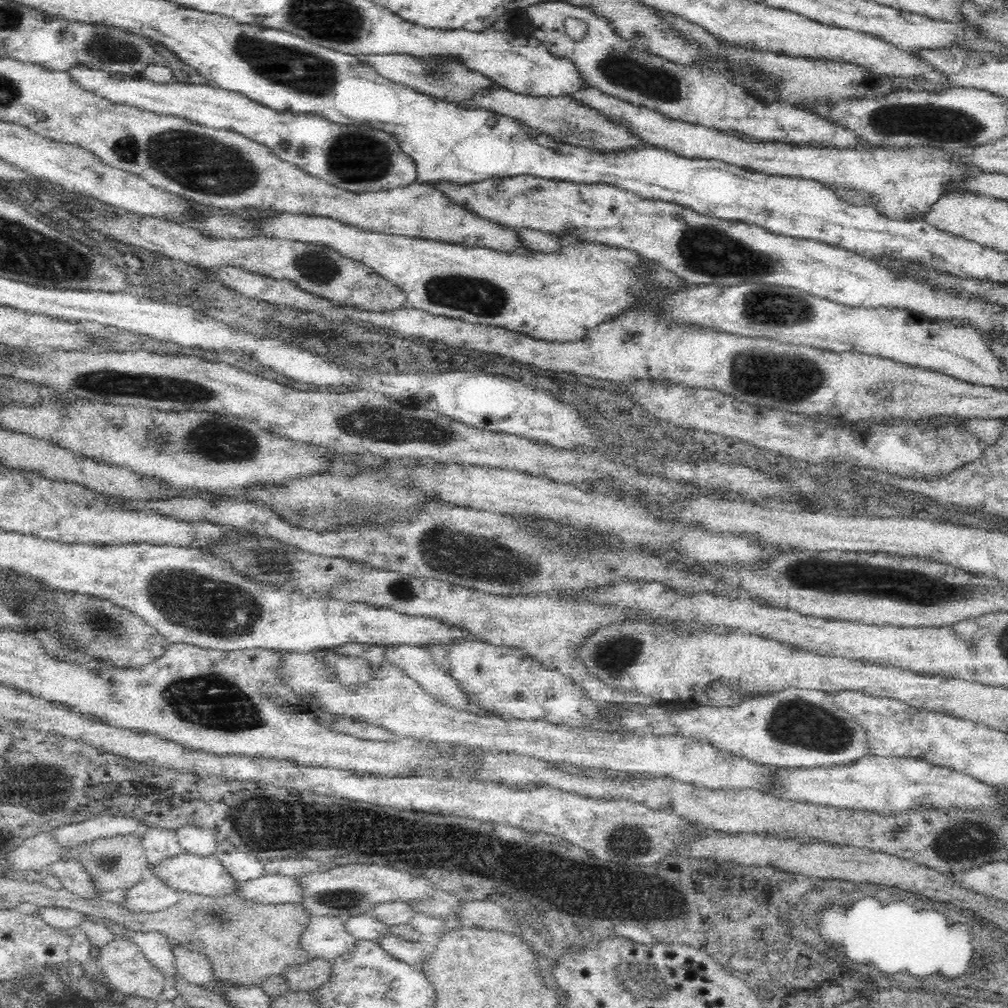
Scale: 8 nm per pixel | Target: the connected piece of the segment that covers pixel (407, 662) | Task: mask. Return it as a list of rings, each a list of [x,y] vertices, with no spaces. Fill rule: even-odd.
[[[394,645],[384,647],[388,663],[403,671],[404,675],[419,682],[426,691],[448,701],[456,709],[468,709],[476,714],[496,715],[472,705],[458,681],[445,672],[430,650],[418,646]]]

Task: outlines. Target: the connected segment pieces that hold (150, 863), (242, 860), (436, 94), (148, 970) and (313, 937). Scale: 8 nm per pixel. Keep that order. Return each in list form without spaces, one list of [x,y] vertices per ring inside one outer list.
[[[151,827],[143,836],[147,866],[149,871],[156,868],[160,862],[180,856],[185,850],[180,846],[175,828]]]
[[[227,840],[217,843],[214,857],[220,858],[222,864],[230,870],[230,874],[238,881],[244,882],[264,876],[264,863],[258,860],[254,854],[248,854],[234,847]]]
[[[364,54],[358,59],[387,80],[448,103],[472,100],[476,94],[499,87],[493,79],[470,69],[457,55]]]
[[[116,937],[100,947],[98,959],[104,975],[108,977],[108,982],[112,982],[112,986],[124,994],[134,994],[134,996],[142,996],[142,998],[158,998],[162,995],[164,985],[168,984],[166,973],[162,969],[158,969],[142,953],[141,946],[130,937]]]
[[[314,914],[302,936],[302,946],[310,958],[325,958],[334,961],[348,952],[358,937],[346,929],[346,919],[336,916]]]

